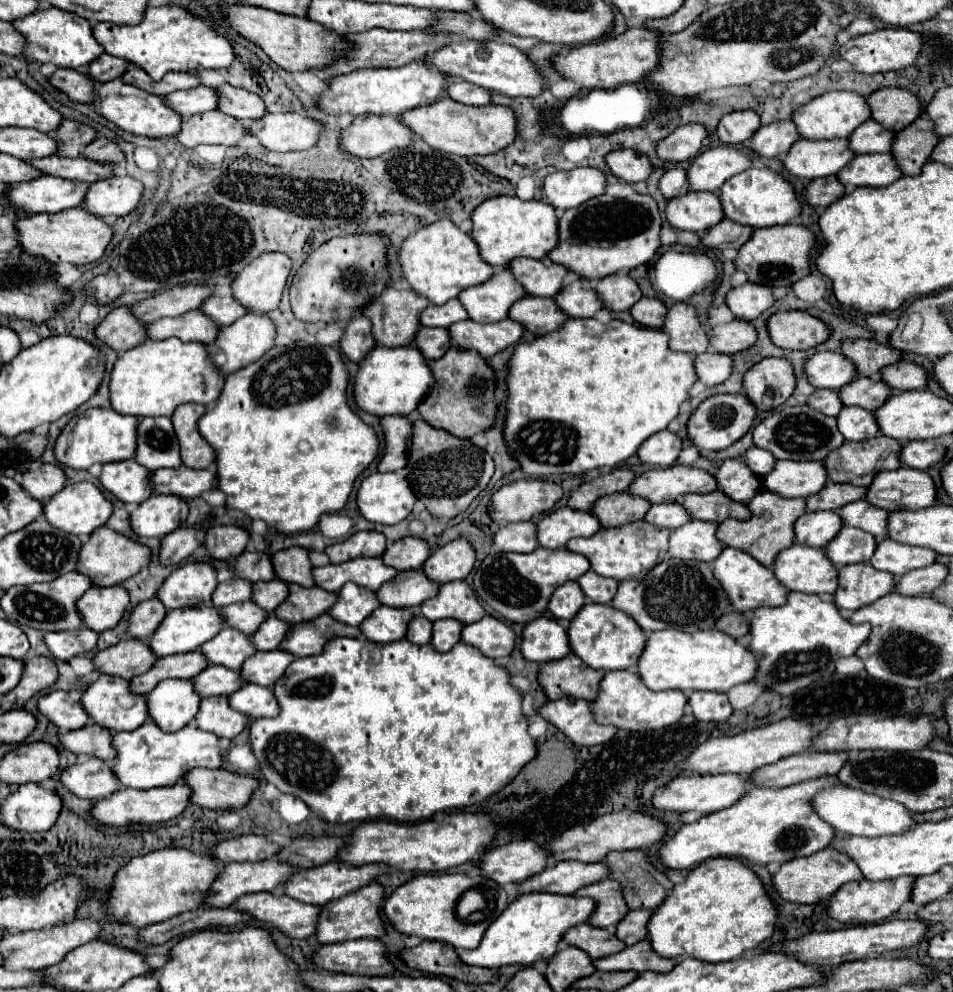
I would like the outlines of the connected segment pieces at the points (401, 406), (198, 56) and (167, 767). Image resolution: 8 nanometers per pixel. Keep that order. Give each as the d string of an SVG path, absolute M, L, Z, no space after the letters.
M376 346L368 354L368 358L364 358L364 362L360 364L354 384L354 396L356 404L370 414L408 416L418 408L418 404L424 400L424 396L430 392L432 386L434 386L432 370L422 352L416 350L416 346L402 346L402 348Z
M178 6L146 8L142 22L136 26L112 26L110 22L100 22L92 26L92 34L104 52L140 66L154 80L162 78L166 72L196 74L210 68L228 68L234 62L234 50L230 42L224 36L218 36L204 20Z
M152 720L144 722L140 728L130 732L114 734L114 748L118 752L114 774L126 788L148 790L158 786L172 786L184 780L184 774L196 766L220 768L224 764L222 748L218 746L218 736L188 724L178 732L162 732Z

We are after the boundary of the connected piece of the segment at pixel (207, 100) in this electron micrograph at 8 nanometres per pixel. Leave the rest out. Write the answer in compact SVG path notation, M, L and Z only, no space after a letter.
M196 86L192 90L178 90L164 96L164 104L180 116L192 116L216 108L216 90L208 86Z

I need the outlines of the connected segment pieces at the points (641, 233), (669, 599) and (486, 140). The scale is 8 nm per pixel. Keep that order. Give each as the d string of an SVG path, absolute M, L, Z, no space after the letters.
M606 194L596 196L582 206L564 212L560 218L560 242L546 258L566 266L582 278L604 278L652 260L662 246L660 228L662 218L652 196L630 194L624 200L616 200Z
M668 558L660 562L660 566L648 572L646 580L628 580L620 582L618 592L612 600L618 610L632 614L632 618L646 630L708 630L714 628L716 620L732 610L730 598L722 590L720 582L712 574L712 566L700 560L680 560Z
M450 98L438 100L428 106L418 106L400 114L400 122L408 126L416 136L420 136L434 150L456 154L456 156L478 156L478 154L494 154L516 138L516 118L514 112L506 106L466 106L460 102L452 102Z

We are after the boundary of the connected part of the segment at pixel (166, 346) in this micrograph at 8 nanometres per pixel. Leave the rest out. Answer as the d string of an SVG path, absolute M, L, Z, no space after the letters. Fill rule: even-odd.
M178 338L146 340L144 344L126 350L114 364L110 378L112 408L132 416L172 416L176 406L198 402L204 406L216 404L222 392L222 374L210 362L206 344L182 342Z

